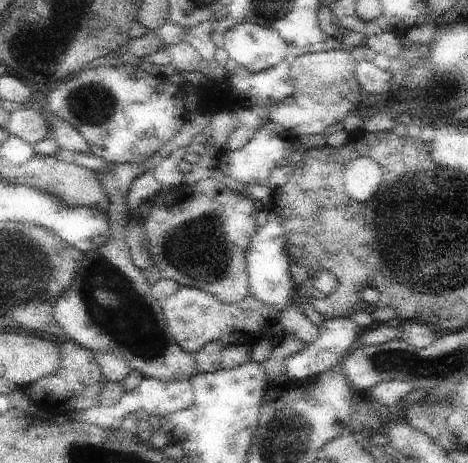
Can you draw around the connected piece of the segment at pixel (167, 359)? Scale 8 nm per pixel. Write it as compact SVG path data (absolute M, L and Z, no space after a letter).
M118 163L94 172L101 179L104 190L108 193L111 202L107 212L109 224L111 225L111 237L106 244L96 248L94 252L84 254L82 270L76 274L74 286L70 286L68 290L65 290L53 306L54 318L65 330L67 336L75 340L76 343L93 350L95 353L116 354L116 356L124 359L132 369L140 369L145 377L154 377L163 381L192 378L198 372L195 369L195 356L186 352L175 341L165 319L163 305L152 295L152 286L144 278L144 273L132 263L130 249L128 249L128 243L126 243L130 220L129 206L127 205L128 191L135 183L135 180L144 172L144 165Z

